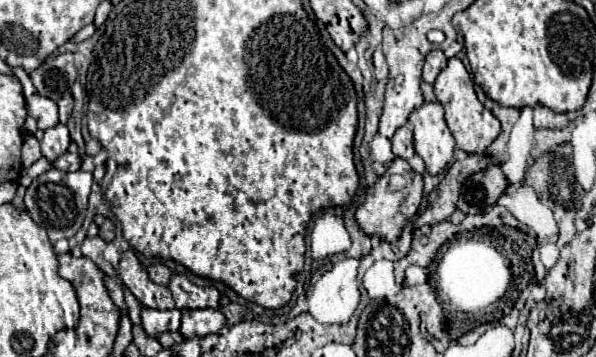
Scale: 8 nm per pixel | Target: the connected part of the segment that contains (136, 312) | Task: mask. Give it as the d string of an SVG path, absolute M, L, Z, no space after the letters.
M123 285L123 291L125 291L125 303L127 303L127 309L129 309L129 319L131 319L131 323L135 323L135 325L141 325L141 309L143 309L143 305L135 299L135 295Z

